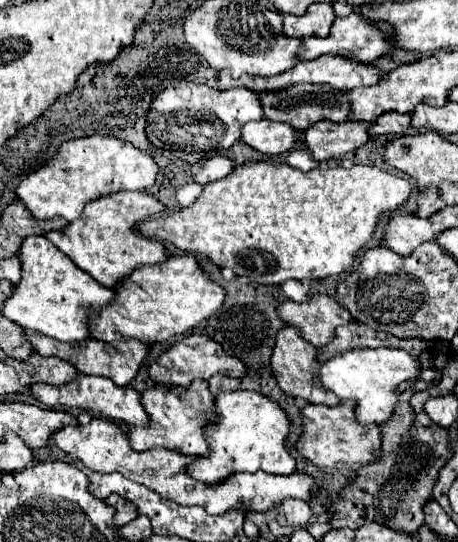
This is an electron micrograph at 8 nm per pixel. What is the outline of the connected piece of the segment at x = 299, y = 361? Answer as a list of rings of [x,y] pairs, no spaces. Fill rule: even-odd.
[[[285,327],[277,333],[277,343],[275,343],[275,349],[273,349],[273,355],[271,355],[271,367],[273,367],[273,373],[275,373],[275,379],[279,383],[279,387],[287,393],[287,395],[293,395],[297,399],[303,399],[307,403],[319,403],[319,405],[337,405],[341,403],[337,395],[331,395],[321,383],[319,383],[319,367],[321,363],[315,359],[317,355],[317,349],[307,343],[299,331],[295,331],[295,327]]]

